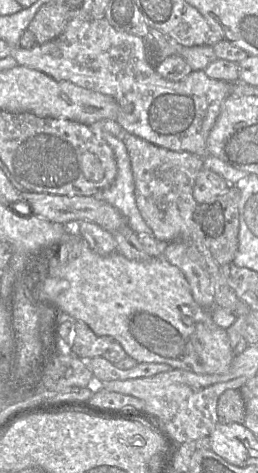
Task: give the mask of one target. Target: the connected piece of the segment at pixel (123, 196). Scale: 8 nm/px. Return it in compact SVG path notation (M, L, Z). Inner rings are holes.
M100 121L89 125L89 128L97 138L105 141L111 147L117 166L117 174L113 183L94 196L115 207L127 219L129 227L137 234L153 235L136 205L130 158L122 138L117 138L102 130Z

